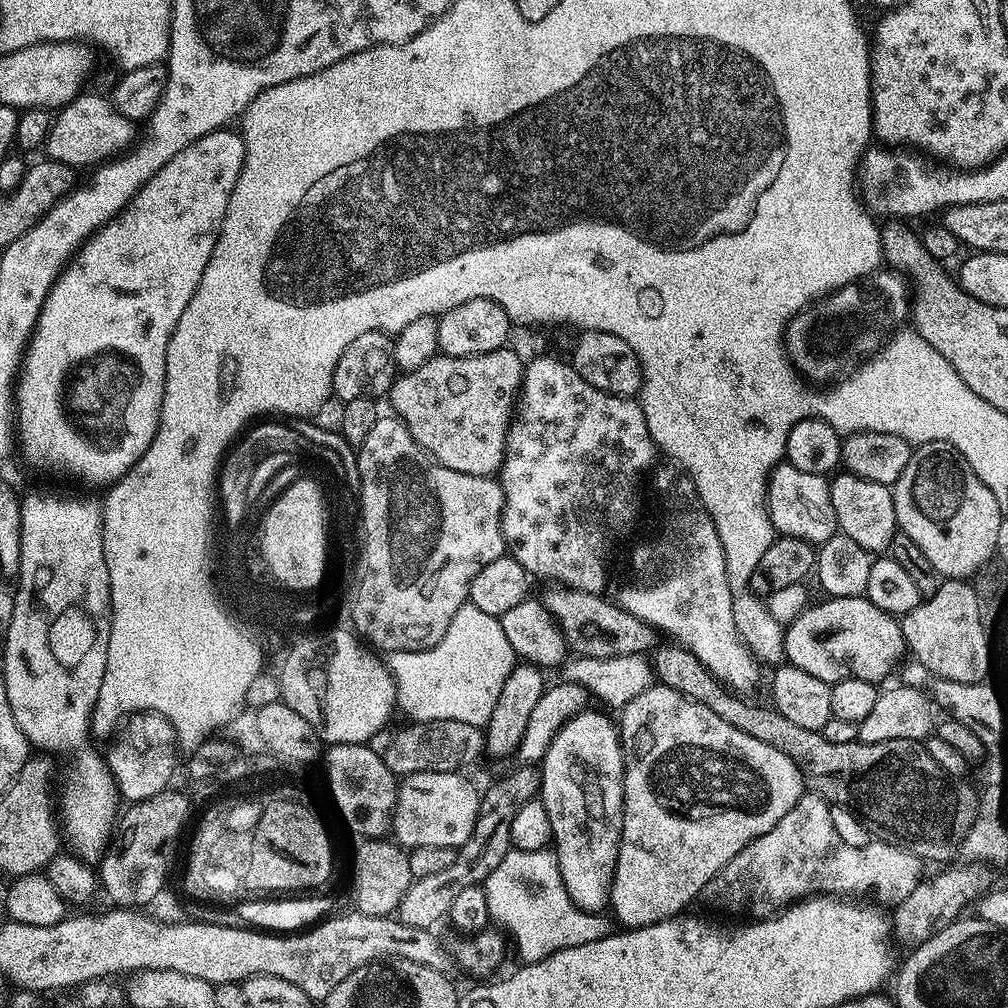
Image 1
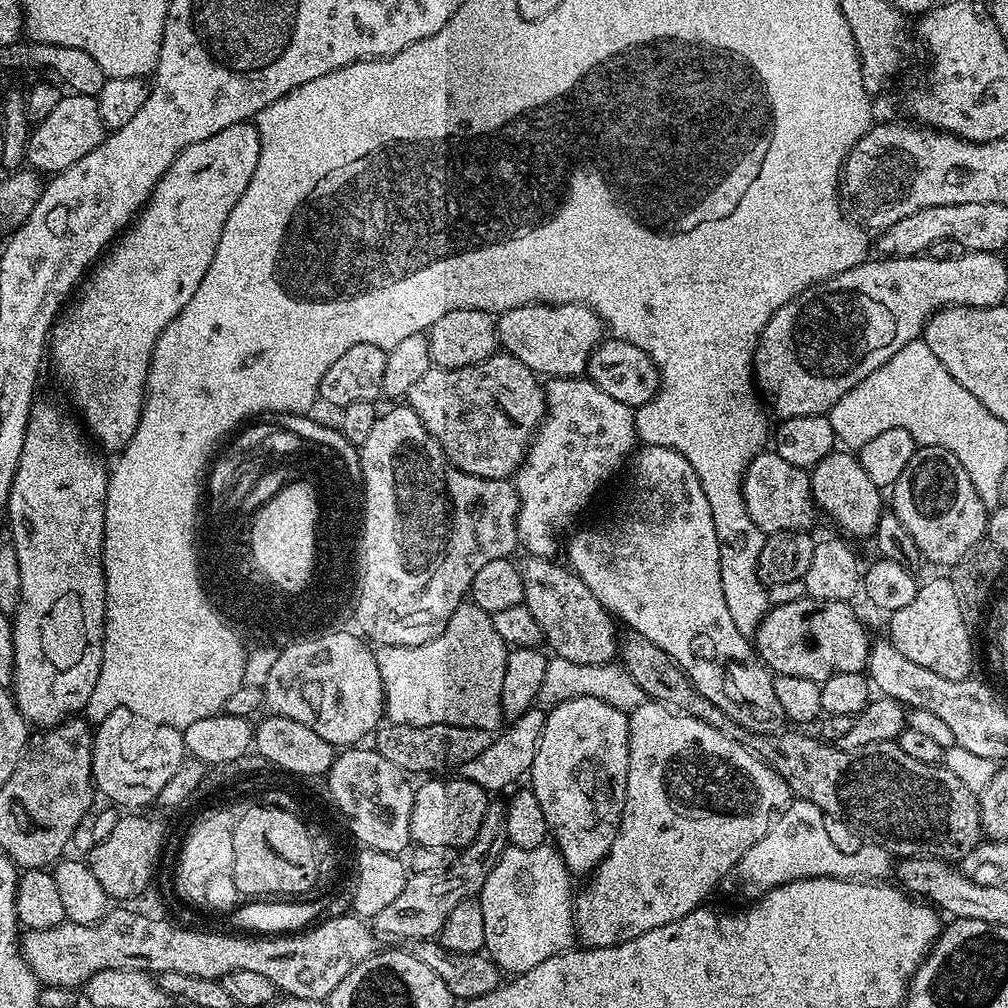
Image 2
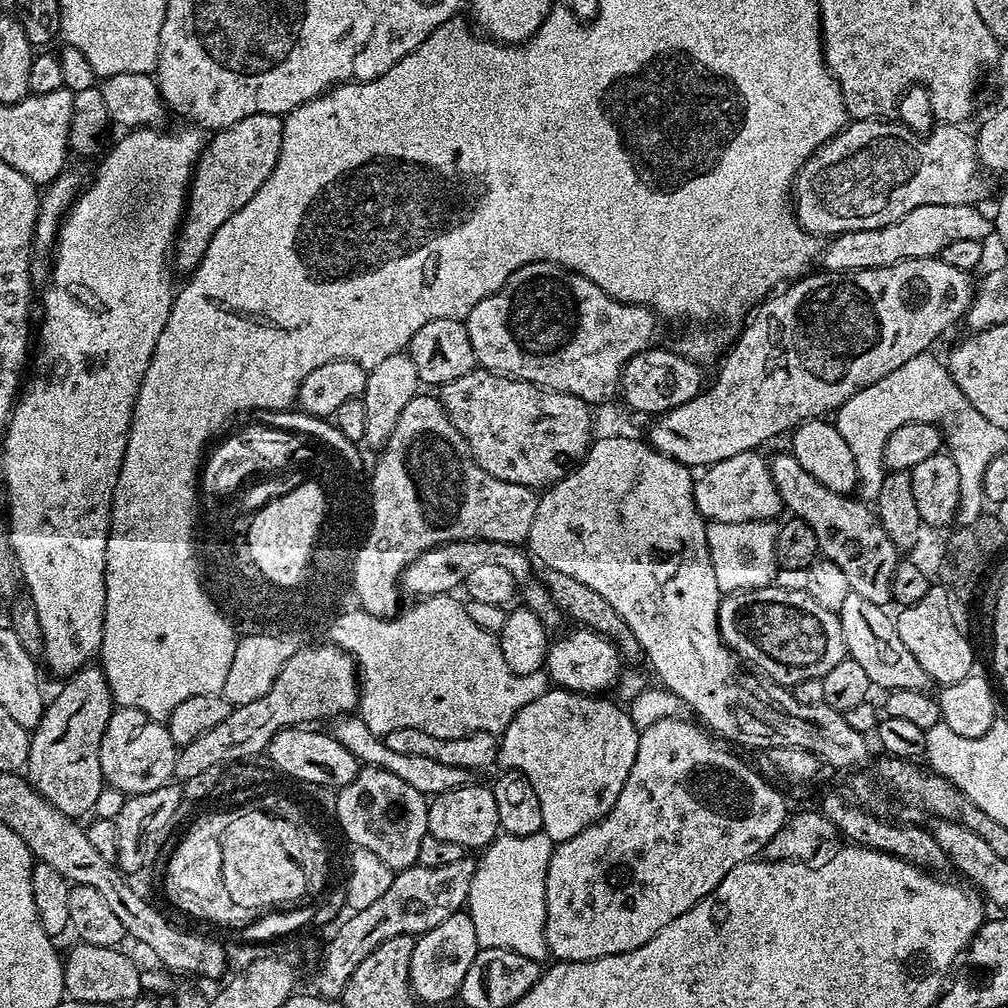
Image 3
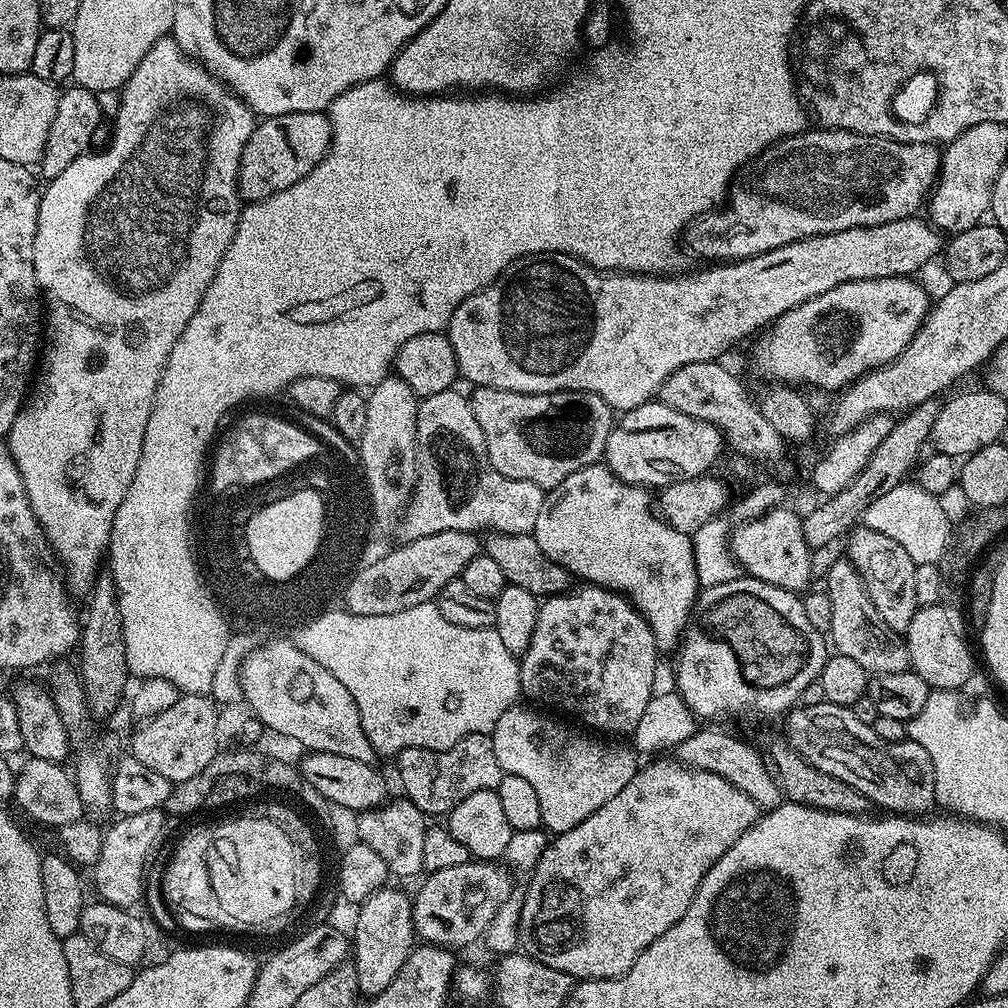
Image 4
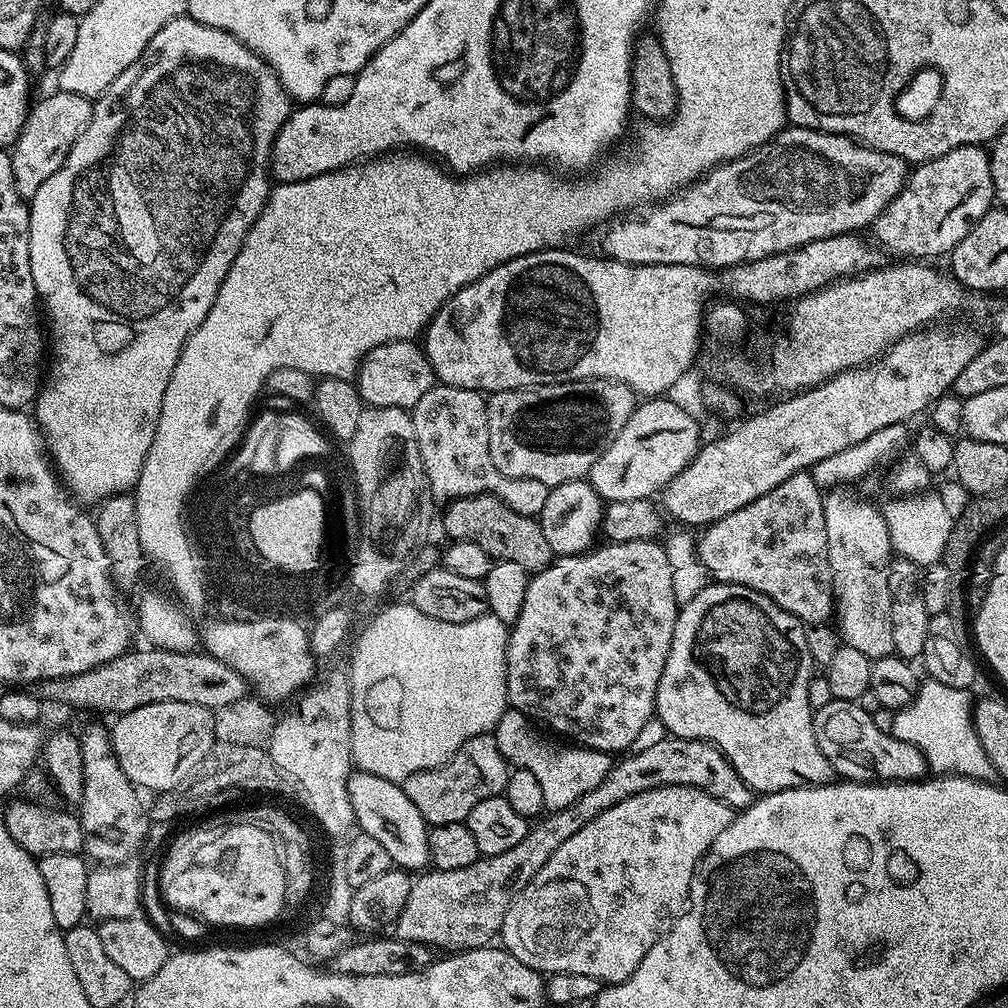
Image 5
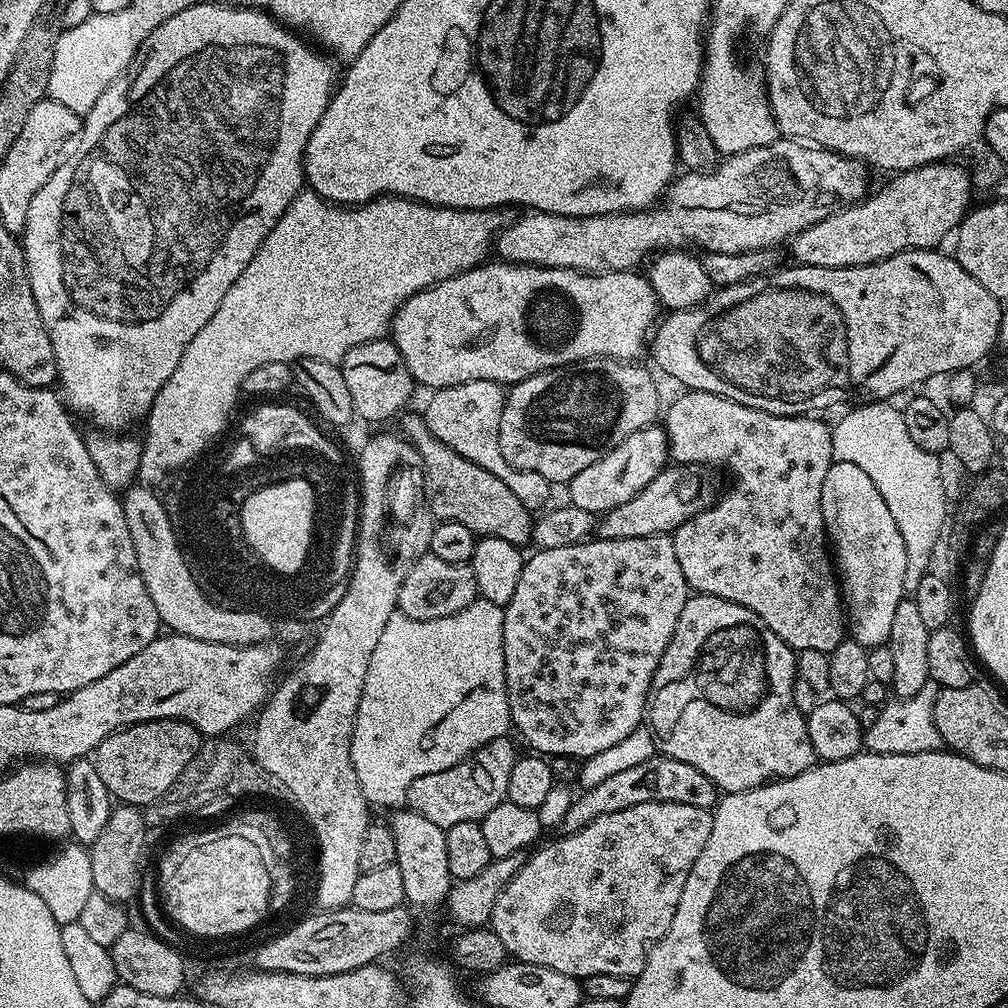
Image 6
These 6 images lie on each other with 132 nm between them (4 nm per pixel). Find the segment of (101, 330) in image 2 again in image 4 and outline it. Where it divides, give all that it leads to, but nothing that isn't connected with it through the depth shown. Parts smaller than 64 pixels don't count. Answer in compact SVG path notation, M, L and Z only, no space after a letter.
M299 112L281 116L265 116L253 128L242 150L236 184L244 202L265 200L275 192L294 186L308 176L314 165L332 146L332 122L324 112Z

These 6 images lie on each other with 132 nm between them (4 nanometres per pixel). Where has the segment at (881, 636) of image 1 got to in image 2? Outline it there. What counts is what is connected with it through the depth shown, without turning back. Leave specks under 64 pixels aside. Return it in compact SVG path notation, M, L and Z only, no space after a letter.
M805 598L769 607L754 637L754 647L773 673L801 676L817 682L834 674L864 672L868 666L870 635L848 602Z

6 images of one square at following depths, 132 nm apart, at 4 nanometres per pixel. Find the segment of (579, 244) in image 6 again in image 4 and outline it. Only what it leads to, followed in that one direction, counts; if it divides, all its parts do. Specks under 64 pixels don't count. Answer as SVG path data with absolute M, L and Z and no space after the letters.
M821 127L820 132L805 130L799 136L787 136L779 144L772 144L764 152L759 152L750 163L736 173L736 179L730 185L730 195L726 203L719 209L713 210L699 220L692 221L686 229L688 244L700 256L705 256L708 262L731 262L734 260L748 260L763 252L774 250L778 246L786 246L790 242L798 242L807 236L821 236L831 232L841 232L851 228L865 228L866 226L878 226L882 222L894 222L898 218L917 215L925 207L930 193L936 187L936 181L940 178L940 161L942 152L934 144L907 144L897 140L887 140L884 136L863 136L857 132L847 132L841 128Z

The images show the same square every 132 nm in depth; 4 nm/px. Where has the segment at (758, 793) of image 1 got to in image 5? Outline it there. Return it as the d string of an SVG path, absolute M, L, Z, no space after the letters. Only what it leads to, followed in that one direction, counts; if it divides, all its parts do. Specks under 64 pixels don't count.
M668 786L646 790L642 794L634 794L630 798L618 802L618 806L610 806L610 810L602 810L602 814L598 814L598 818L594 818L594 822L582 826L582 830L578 830L578 834L574 834L567 842L562 842L562 846L558 846L558 850L554 850L554 854L550 854L550 858L546 858L546 866L542 866L542 870L538 870L538 874L534 874L534 878L514 898L500 927L499 939L502 941L503 947L507 948L510 954L514 954L514 958L518 958L518 962L530 966L535 972L541 974L558 972L586 974L586 978L599 980L604 986L621 984L623 980L630 978L630 974L634 974L634 970L638 970L638 962L642 962L642 958L646 958L650 946L654 946L654 942L661 940L670 931L674 922L688 907L688 891L690 882L696 873L696 865L710 850L714 838L718 838L718 834L722 834L722 830L726 830L726 826L730 826L733 815L733 808L726 806L726 802L722 802L702 790L686 786Z

